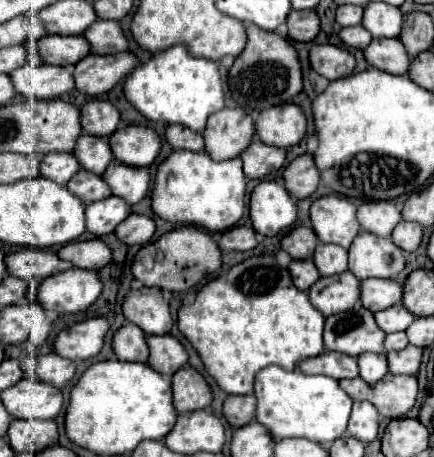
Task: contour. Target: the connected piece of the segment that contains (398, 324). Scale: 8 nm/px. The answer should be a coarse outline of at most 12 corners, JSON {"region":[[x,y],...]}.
{"region":[[402,304],[376,312],[378,328],[400,332],[414,322]]}

